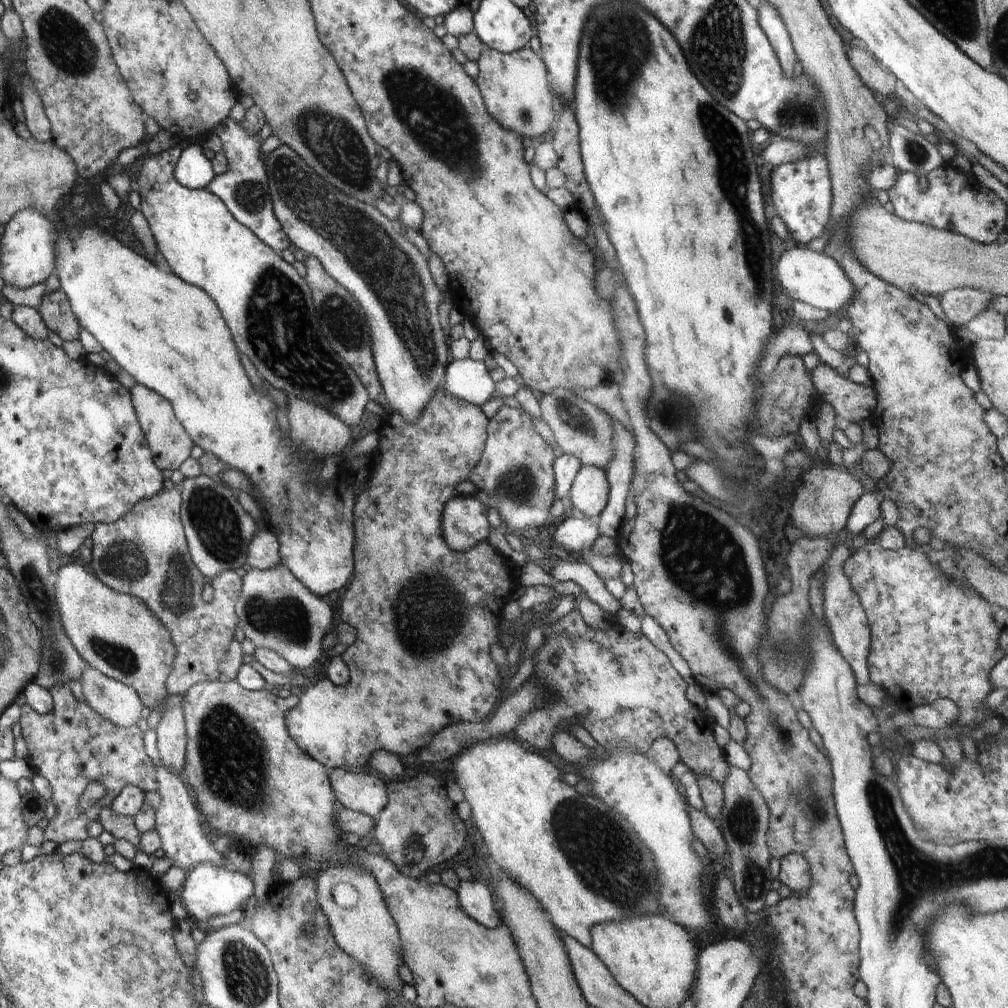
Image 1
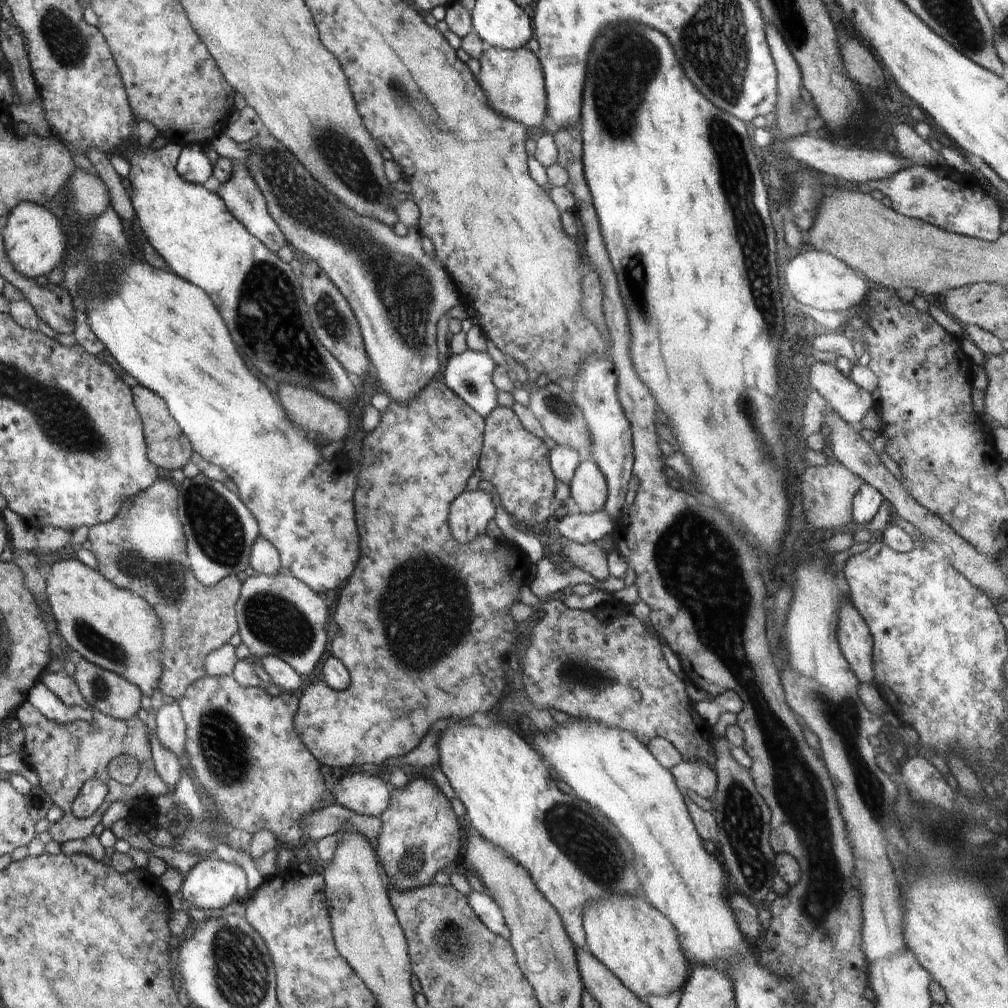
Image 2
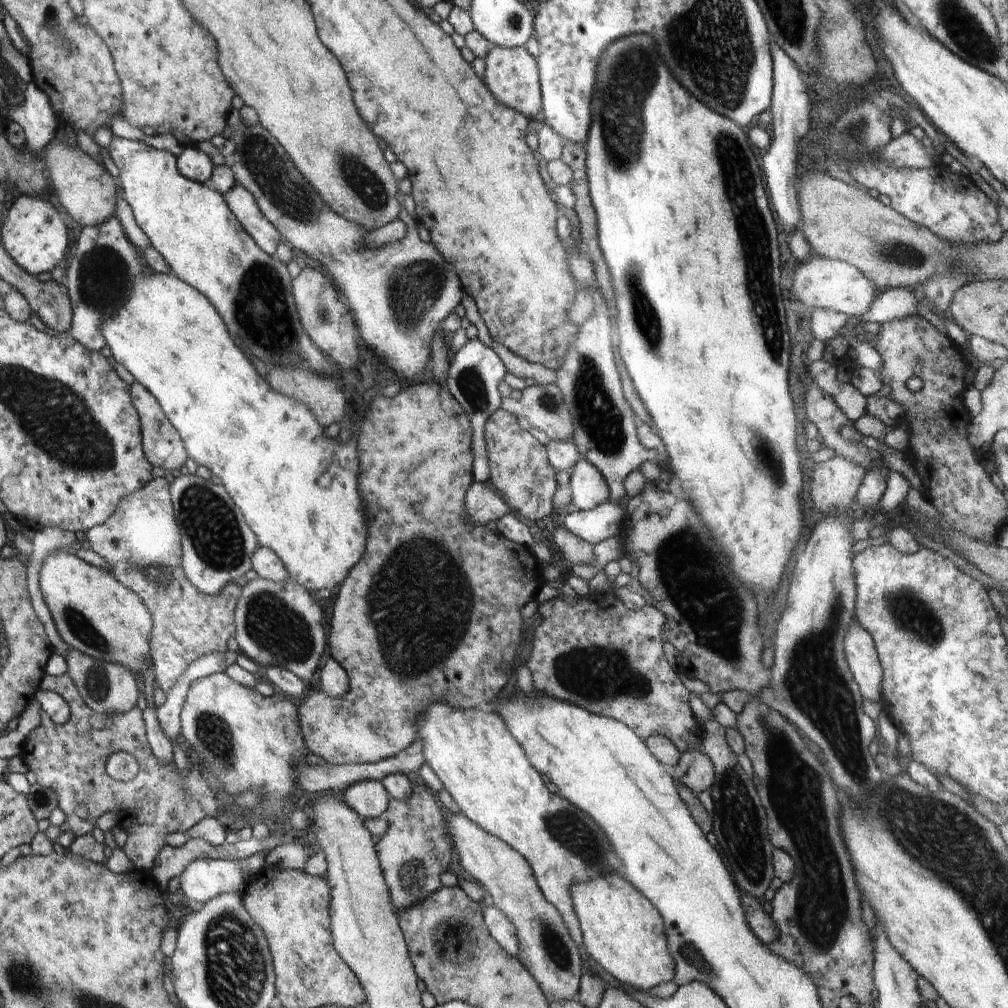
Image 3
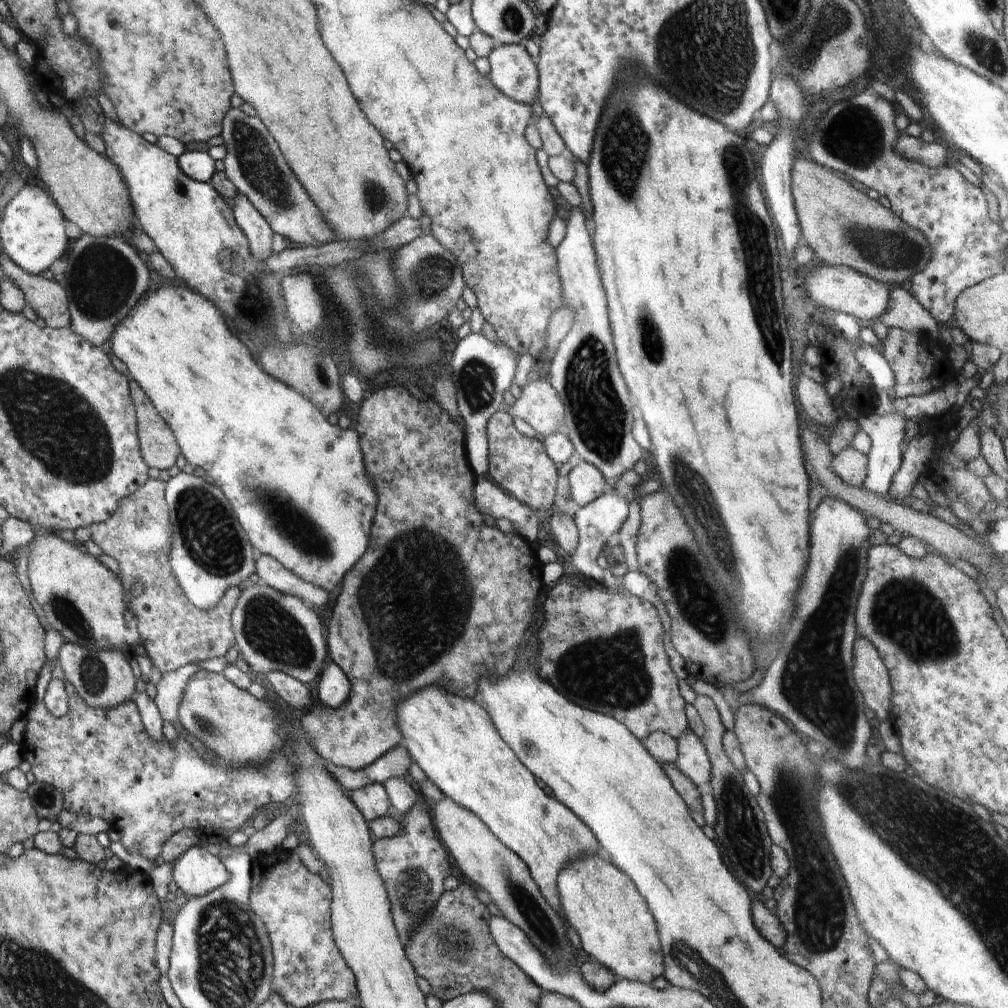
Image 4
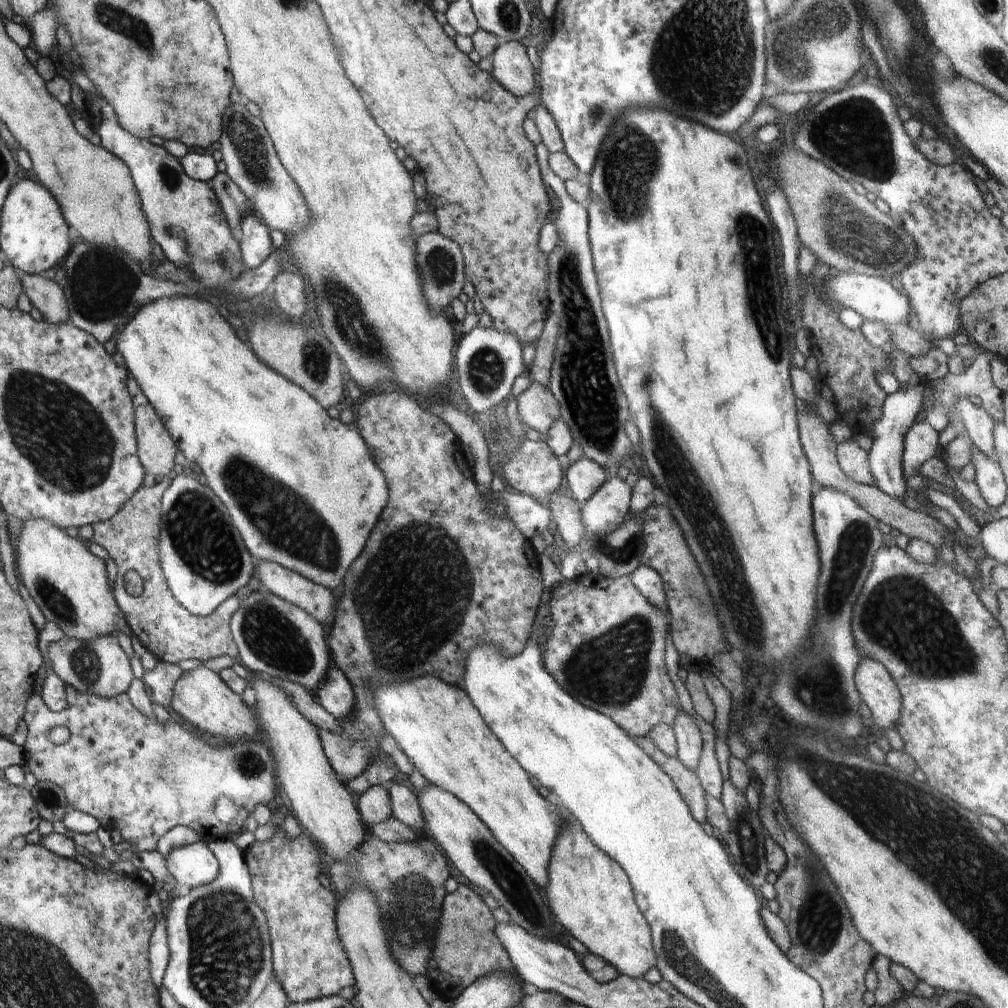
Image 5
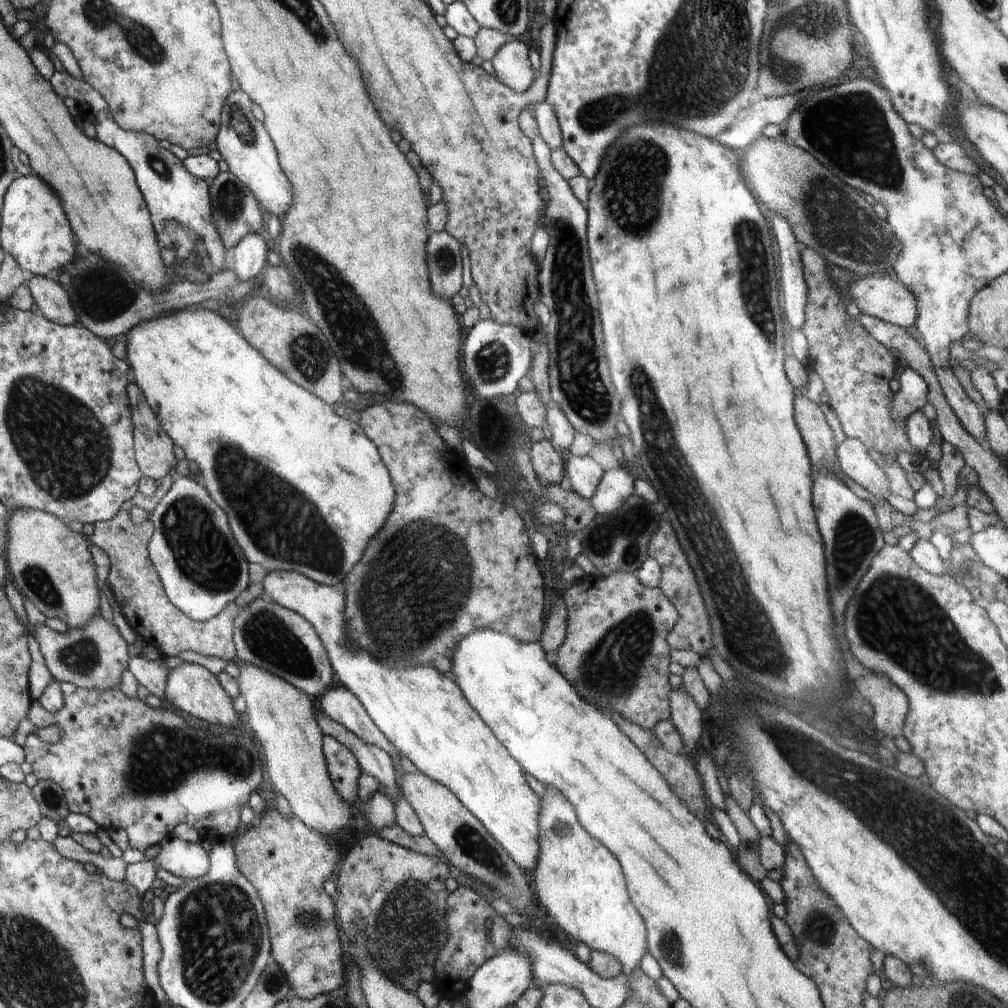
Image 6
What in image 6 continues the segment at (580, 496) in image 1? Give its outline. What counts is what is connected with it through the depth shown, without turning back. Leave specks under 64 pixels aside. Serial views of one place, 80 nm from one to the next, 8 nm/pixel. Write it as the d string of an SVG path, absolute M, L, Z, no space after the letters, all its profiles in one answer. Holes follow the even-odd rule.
M589 455L571 456L565 464L565 474L570 478L572 490L590 500L606 470Z

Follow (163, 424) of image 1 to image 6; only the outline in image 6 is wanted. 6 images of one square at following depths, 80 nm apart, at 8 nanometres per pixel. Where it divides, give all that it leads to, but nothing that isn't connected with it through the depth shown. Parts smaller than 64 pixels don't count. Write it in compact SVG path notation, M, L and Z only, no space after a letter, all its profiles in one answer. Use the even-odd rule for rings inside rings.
M134 380L128 387L128 396L131 398L131 419L135 424L135 447L140 470L144 476L154 480L174 473L178 462L174 456L175 444Z

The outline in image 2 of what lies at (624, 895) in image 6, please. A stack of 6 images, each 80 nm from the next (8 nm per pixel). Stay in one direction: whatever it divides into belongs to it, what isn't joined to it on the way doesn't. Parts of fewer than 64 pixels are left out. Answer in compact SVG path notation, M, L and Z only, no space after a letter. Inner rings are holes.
M624 896L624 898L612 898L596 906L590 904L588 912L584 914L584 930L586 930L586 942L588 942L586 949L641 1001L645 1001L650 995L665 997L674 991L681 991L689 978L688 960L682 954L674 926L642 898Z

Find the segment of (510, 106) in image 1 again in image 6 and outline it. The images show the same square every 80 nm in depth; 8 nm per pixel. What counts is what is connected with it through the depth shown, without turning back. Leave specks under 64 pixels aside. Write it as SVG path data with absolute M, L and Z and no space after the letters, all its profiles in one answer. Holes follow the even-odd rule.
M508 38L491 60L496 78L517 93L526 92L537 74L528 59L529 48L519 39Z

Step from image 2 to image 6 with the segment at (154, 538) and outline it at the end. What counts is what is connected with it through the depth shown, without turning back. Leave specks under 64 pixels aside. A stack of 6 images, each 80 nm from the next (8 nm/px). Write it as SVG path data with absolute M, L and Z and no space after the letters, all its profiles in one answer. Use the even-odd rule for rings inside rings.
M174 473L164 475L152 496L140 493L127 500L114 518L94 523L94 532L90 539L108 555L111 562L109 582L123 616L132 630L142 636L147 644L152 644L162 658L168 656L172 658L184 651L192 651L206 656L218 656L222 660L234 660L238 654L234 643L234 616L239 614L240 607L231 602L218 615L206 622L196 622L185 615L168 598L159 573L151 560L149 544L155 530L152 520L146 519L141 524L134 524L130 519L132 506L140 506L148 514L154 511L170 490L175 476Z

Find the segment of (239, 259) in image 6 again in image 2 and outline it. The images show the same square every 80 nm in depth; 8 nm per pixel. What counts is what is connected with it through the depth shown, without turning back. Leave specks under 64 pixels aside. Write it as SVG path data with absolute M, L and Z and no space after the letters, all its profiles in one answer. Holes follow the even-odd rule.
M246 165L240 166L225 183L220 185L218 195L226 207L252 232L252 235L262 241L274 254L280 247L288 244L286 237L269 215L266 199Z

